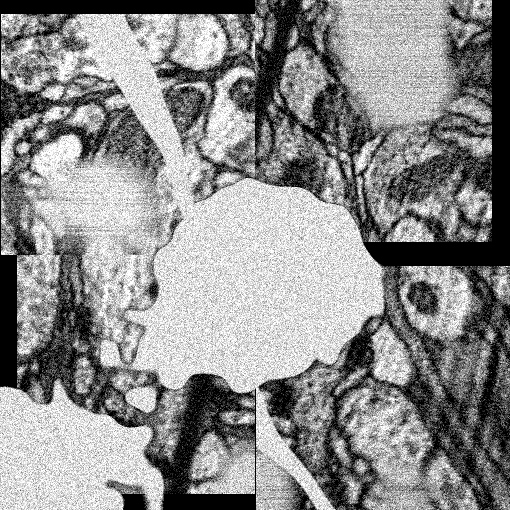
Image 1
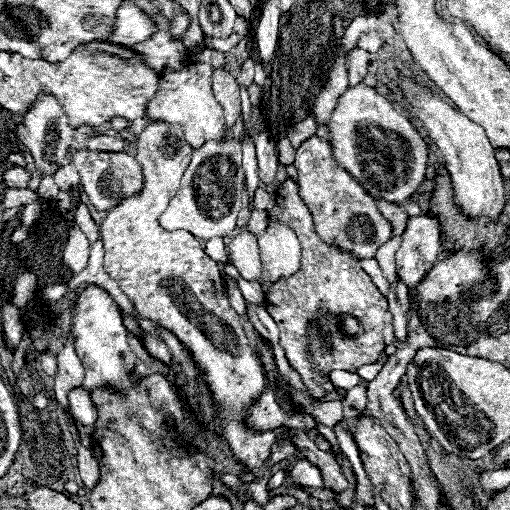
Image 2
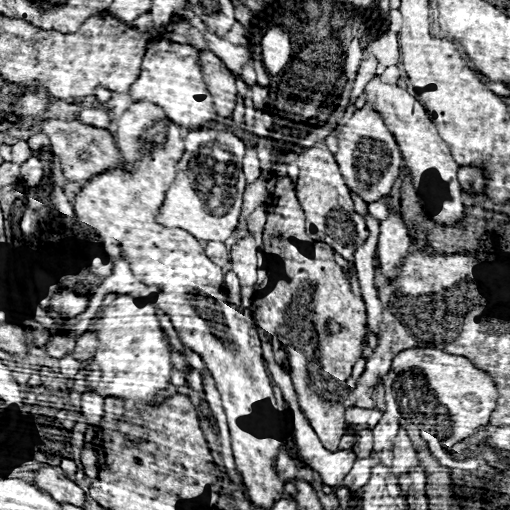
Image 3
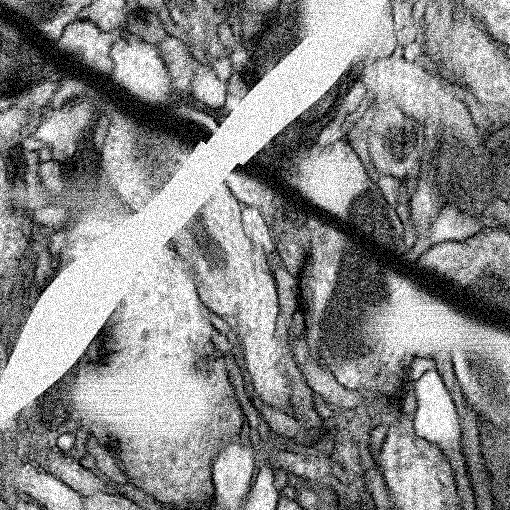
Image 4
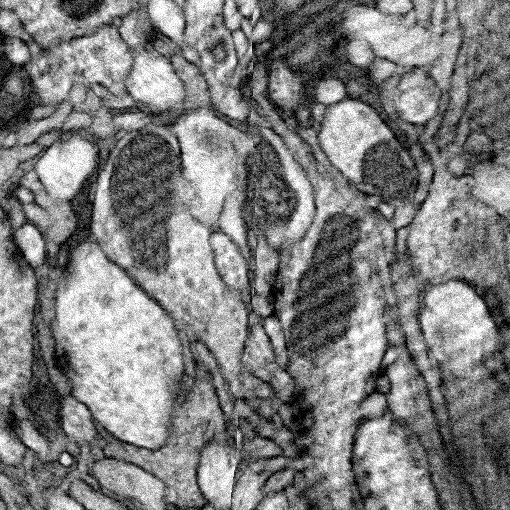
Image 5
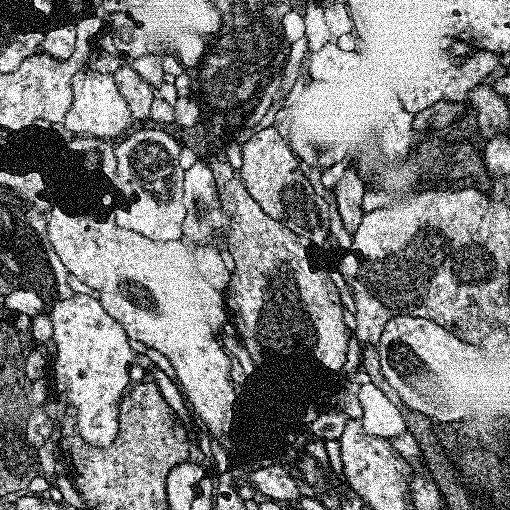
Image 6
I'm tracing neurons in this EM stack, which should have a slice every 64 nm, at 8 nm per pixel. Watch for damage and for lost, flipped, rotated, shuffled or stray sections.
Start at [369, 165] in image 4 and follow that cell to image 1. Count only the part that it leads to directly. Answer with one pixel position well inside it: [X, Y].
[318, 30]

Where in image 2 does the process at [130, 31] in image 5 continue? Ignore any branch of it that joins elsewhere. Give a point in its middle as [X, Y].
[136, 29]

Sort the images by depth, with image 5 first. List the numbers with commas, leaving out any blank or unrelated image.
5, 1, 4, 6, 3, 2

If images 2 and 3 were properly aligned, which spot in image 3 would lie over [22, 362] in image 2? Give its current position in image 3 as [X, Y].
[43, 365]

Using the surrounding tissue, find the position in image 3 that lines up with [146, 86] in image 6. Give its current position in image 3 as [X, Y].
[227, 74]

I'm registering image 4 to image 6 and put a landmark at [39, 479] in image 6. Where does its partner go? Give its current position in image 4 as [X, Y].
[69, 435]

